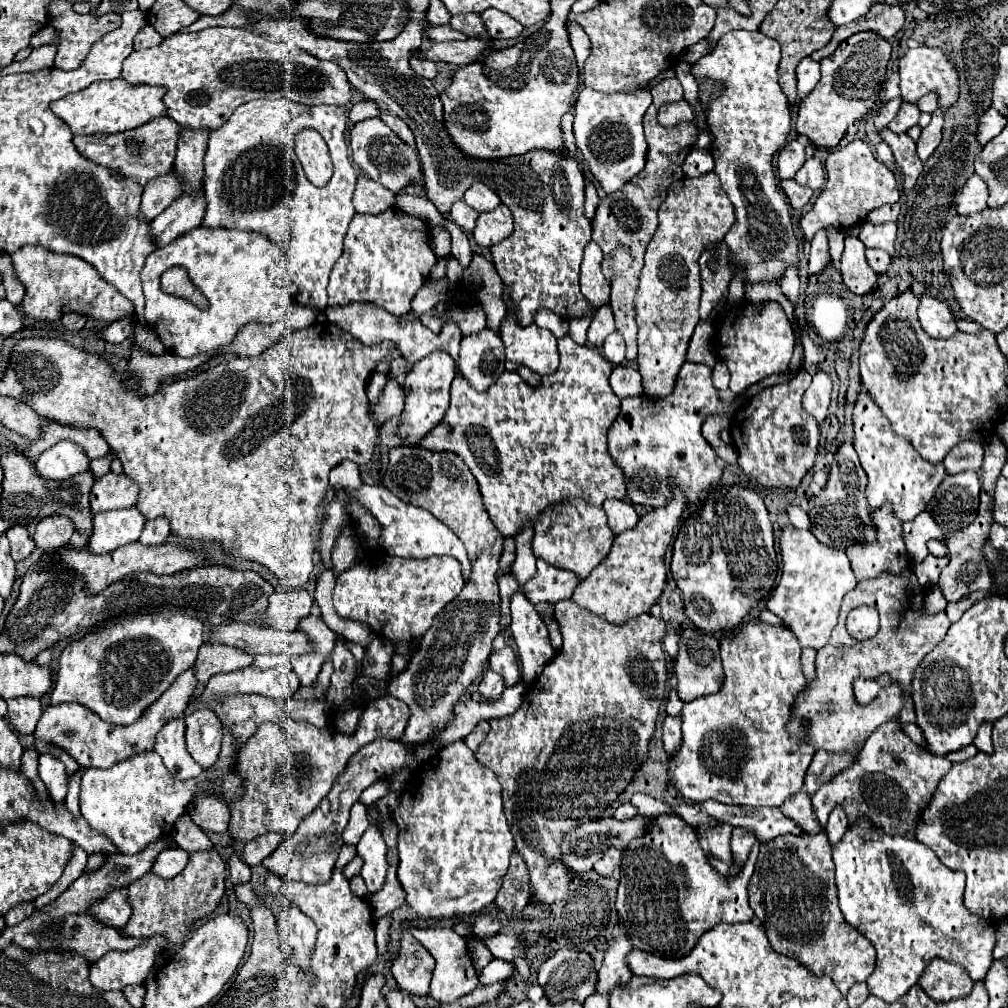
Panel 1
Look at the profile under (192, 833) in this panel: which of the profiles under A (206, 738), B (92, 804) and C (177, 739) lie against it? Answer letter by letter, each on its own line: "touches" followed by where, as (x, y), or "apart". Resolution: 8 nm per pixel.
A: apart
B: touches (175, 821)
C: apart

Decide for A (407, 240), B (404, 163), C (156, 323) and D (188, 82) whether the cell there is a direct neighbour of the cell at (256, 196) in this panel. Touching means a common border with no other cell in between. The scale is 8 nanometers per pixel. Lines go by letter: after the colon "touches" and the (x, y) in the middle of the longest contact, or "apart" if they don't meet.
A: touches (337, 259)
B: touches (352, 160)
C: touches (259, 233)
D: touches (274, 98)

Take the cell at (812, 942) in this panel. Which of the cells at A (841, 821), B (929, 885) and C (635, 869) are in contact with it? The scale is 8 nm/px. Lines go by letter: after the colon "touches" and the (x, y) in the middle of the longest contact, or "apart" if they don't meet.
A: touches (827, 838)
B: touches (848, 921)
C: touches (749, 881)

